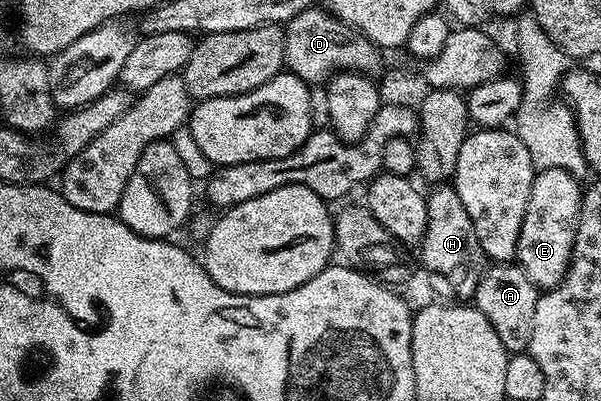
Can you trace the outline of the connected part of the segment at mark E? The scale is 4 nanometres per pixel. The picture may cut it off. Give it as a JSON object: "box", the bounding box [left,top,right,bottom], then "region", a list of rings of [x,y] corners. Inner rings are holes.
{"box":[515,169,583,289],"region":[[[545,169],[536,174],[525,209],[525,221],[521,221],[521,237],[515,254],[517,266],[535,287],[550,289],[565,277],[571,264],[583,192],[580,180],[563,169]]]}

